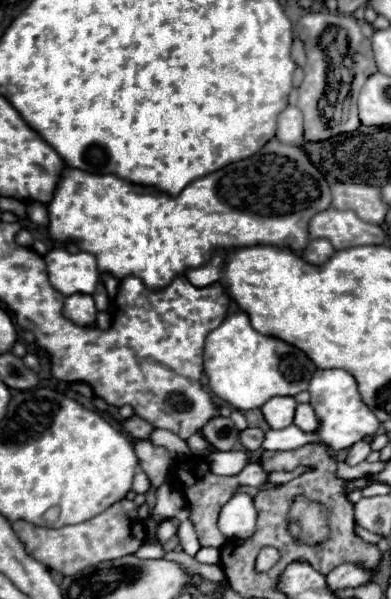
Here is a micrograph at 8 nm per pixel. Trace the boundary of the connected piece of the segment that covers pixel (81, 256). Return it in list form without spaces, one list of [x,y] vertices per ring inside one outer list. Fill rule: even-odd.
[[[53,248],[45,254],[49,282],[63,296],[71,296],[77,292],[93,294],[99,282],[99,270],[95,256],[89,252],[71,254],[63,248]]]

